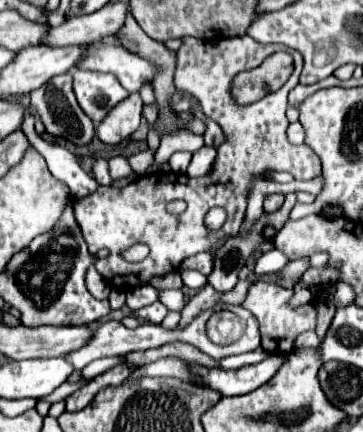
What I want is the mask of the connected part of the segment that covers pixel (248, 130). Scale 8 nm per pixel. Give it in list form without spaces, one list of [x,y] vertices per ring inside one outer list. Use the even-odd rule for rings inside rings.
[[[248,35],[222,39],[218,45],[210,45],[208,41],[196,37],[182,39],[182,47],[178,49],[178,67],[174,85],[200,101],[202,113],[222,127],[224,143],[218,147],[212,171],[204,177],[186,179],[184,173],[172,171],[150,173],[138,177],[134,183],[122,189],[98,187],[96,193],[74,201],[74,215],[88,243],[88,251],[92,255],[96,255],[100,249],[110,251],[106,259],[98,259],[94,265],[100,275],[104,275],[114,287],[122,289],[124,285],[126,287],[146,285],[154,275],[176,271],[178,265],[192,253],[214,251],[218,249],[220,239],[238,235],[254,179],[264,177],[266,169],[286,171],[294,175],[294,179],[314,179],[316,175],[320,175],[322,167],[316,153],[308,145],[290,145],[286,137],[288,94],[294,85],[298,85],[300,71],[302,57],[298,51],[288,49],[284,45],[262,45]],[[276,51],[286,51],[292,55],[294,70],[290,79],[264,99],[250,105],[238,105],[232,95],[234,77],[242,71],[258,67],[268,55]],[[176,199],[188,203],[186,211],[180,215],[172,215],[166,209],[166,205]],[[216,205],[228,211],[228,219],[220,231],[208,231],[204,227],[204,215],[210,207]],[[136,243],[146,243],[150,247],[150,255],[140,263],[124,263],[120,253]]]

